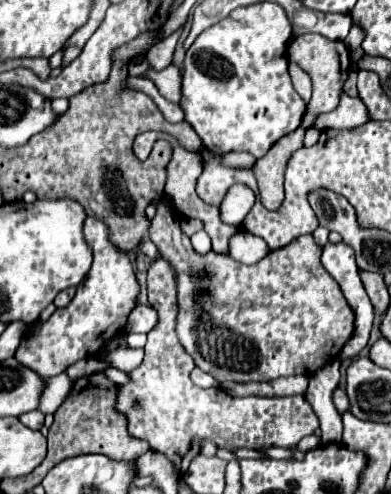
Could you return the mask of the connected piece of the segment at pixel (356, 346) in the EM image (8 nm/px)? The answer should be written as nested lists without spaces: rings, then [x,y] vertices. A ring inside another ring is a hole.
[[[327,242],[323,248],[321,262],[323,262],[325,270],[337,280],[349,306],[353,306],[353,310],[355,310],[357,322],[355,322],[353,338],[341,350],[341,358],[353,358],[365,348],[365,344],[369,340],[371,322],[373,322],[373,306],[359,280],[355,254],[353,254],[351,246],[347,246],[345,242],[337,242],[337,244]]]

